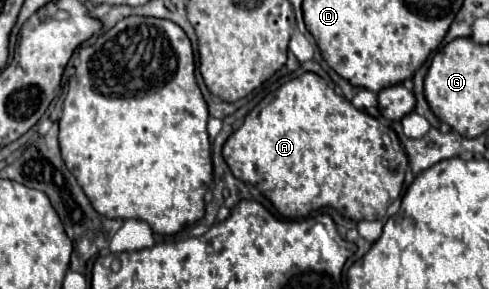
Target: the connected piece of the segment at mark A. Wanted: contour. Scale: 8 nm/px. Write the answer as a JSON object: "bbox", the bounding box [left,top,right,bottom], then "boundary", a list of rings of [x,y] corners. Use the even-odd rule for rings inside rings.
{"bbox":[224,73,408,221],"boundary":[[[304,73],[304,75],[300,75],[300,77],[296,77],[296,79],[288,81],[288,83],[284,83],[282,87],[278,87],[274,93],[266,95],[266,97],[246,115],[244,125],[242,125],[238,131],[234,131],[234,133],[228,137],[228,141],[224,143],[224,159],[226,159],[230,171],[234,173],[236,179],[246,181],[246,183],[258,187],[258,189],[272,201],[272,205],[274,205],[284,217],[294,219],[294,217],[304,217],[304,215],[308,215],[310,211],[320,209],[320,207],[334,207],[338,213],[342,213],[342,215],[348,217],[348,219],[354,219],[354,221],[370,219],[370,221],[372,221],[372,219],[384,219],[384,217],[386,217],[386,211],[388,211],[390,203],[396,201],[398,195],[400,195],[400,191],[402,191],[404,173],[406,173],[406,167],[408,167],[408,157],[406,157],[404,149],[400,147],[398,135],[392,135],[392,137],[390,137],[390,147],[388,147],[388,145],[384,143],[384,133],[386,133],[386,129],[382,129],[382,123],[380,123],[378,119],[374,119],[372,115],[356,109],[350,101],[346,101],[346,99],[340,97],[340,95],[336,95],[336,91],[334,91],[330,85],[326,85],[322,77],[318,77],[316,73]]]}

